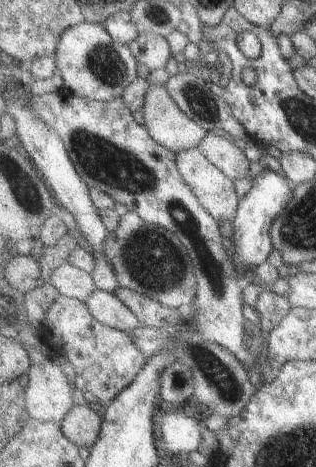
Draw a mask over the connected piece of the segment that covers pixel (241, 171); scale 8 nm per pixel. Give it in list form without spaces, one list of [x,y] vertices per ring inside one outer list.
[[[210,133],[198,148],[231,179],[247,179],[251,175],[251,161],[245,150],[222,133]]]

